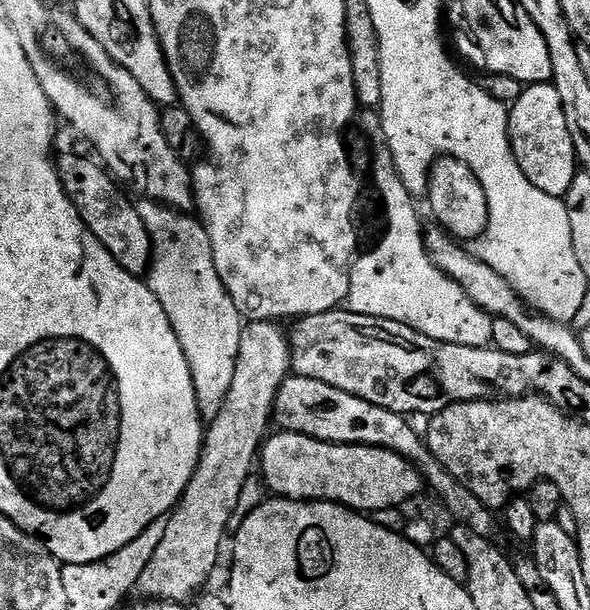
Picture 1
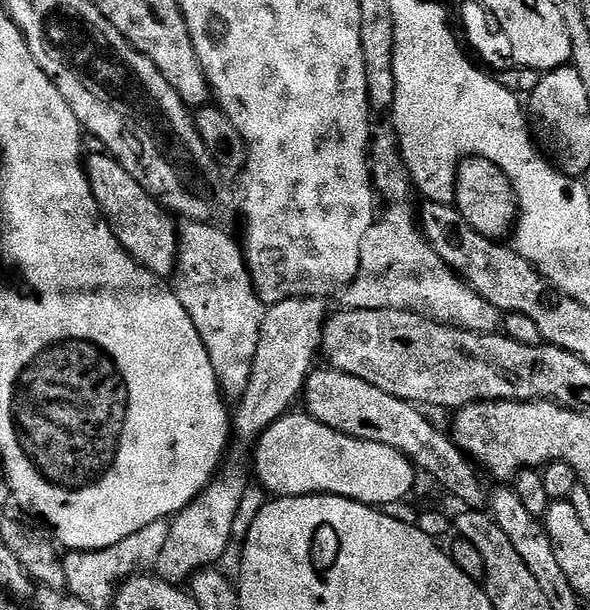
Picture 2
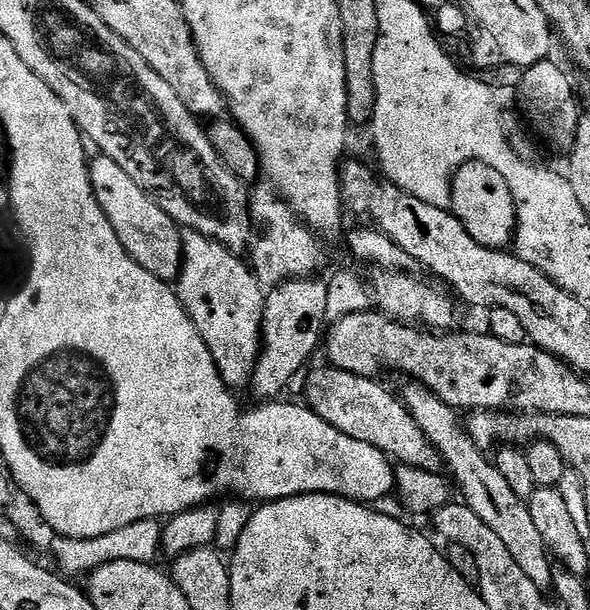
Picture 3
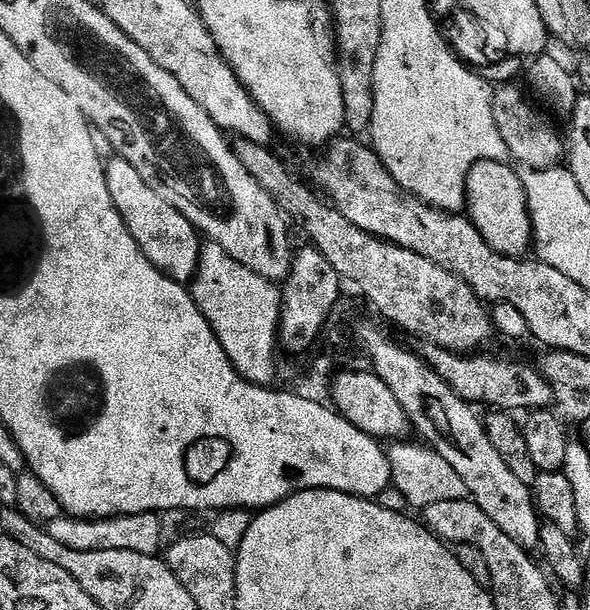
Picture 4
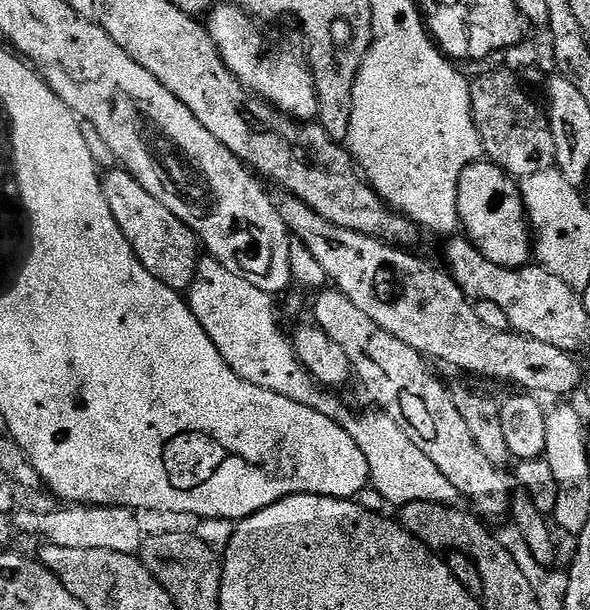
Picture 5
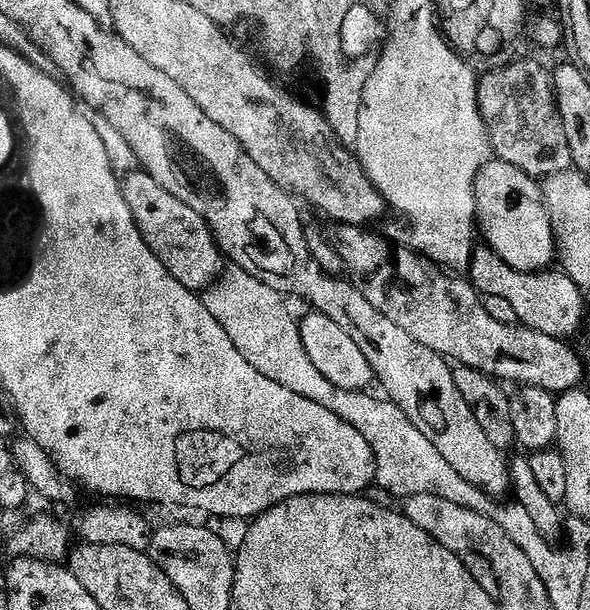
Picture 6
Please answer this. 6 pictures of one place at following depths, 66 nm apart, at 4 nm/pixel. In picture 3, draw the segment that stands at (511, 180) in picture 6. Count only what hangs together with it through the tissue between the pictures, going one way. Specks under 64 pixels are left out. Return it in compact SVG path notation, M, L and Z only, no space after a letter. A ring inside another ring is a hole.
M469 159L456 171L456 176L452 180L452 215L456 216L466 226L470 238L487 248L504 250L513 243L516 230L516 210L514 198L511 196L510 188L506 184L506 178L493 167L484 165L481 160Z

